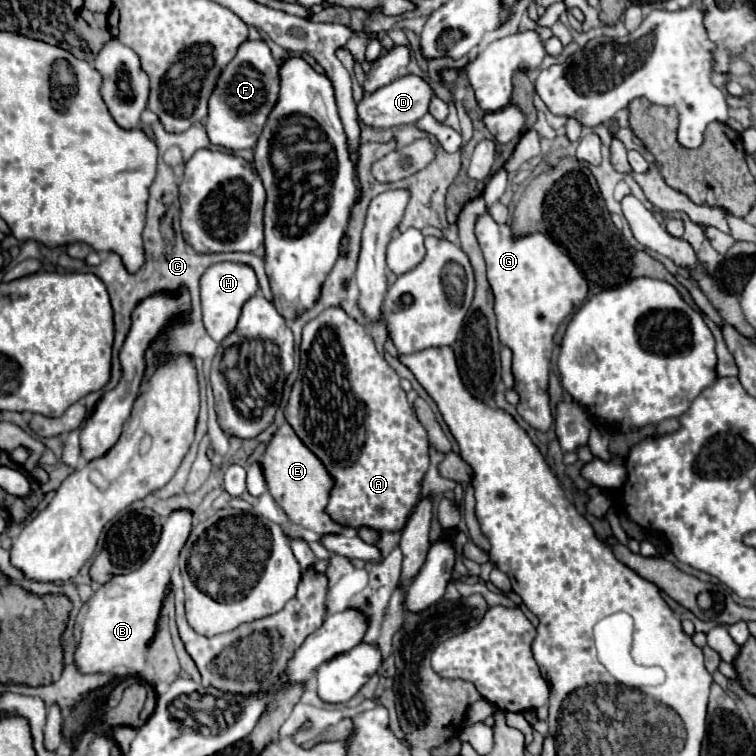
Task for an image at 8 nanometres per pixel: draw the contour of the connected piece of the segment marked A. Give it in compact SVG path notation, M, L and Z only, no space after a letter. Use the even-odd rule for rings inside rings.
M329 307L329 311L323 311L303 327L301 369L285 407L285 419L335 479L327 505L333 521L353 529L367 525L379 533L405 527L409 509L417 503L421 481L429 467L427 431L417 421L405 391L399 387L397 373L377 353L371 335L341 307ZM351 393L361 405L351 405Z

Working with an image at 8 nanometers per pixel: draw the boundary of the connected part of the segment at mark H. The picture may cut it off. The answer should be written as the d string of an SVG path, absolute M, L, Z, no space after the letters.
M215 263L201 277L201 305L203 305L203 325L205 331L219 343L223 341L241 315L243 303L259 291L255 271L249 265L241 263Z

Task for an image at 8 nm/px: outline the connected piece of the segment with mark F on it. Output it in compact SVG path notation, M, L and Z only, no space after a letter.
M245 41L231 63L223 69L217 87L209 99L207 135L213 145L227 149L253 149L269 111L279 95L279 65L265 41Z

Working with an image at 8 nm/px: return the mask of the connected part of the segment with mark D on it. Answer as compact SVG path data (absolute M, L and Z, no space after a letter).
M403 75L395 79L393 83L381 87L379 91L365 95L361 103L357 105L357 113L359 113L359 119L369 127L387 129L387 127L397 127L397 125L409 125L409 123L419 121L427 113L431 95L433 95L433 89L421 77Z

